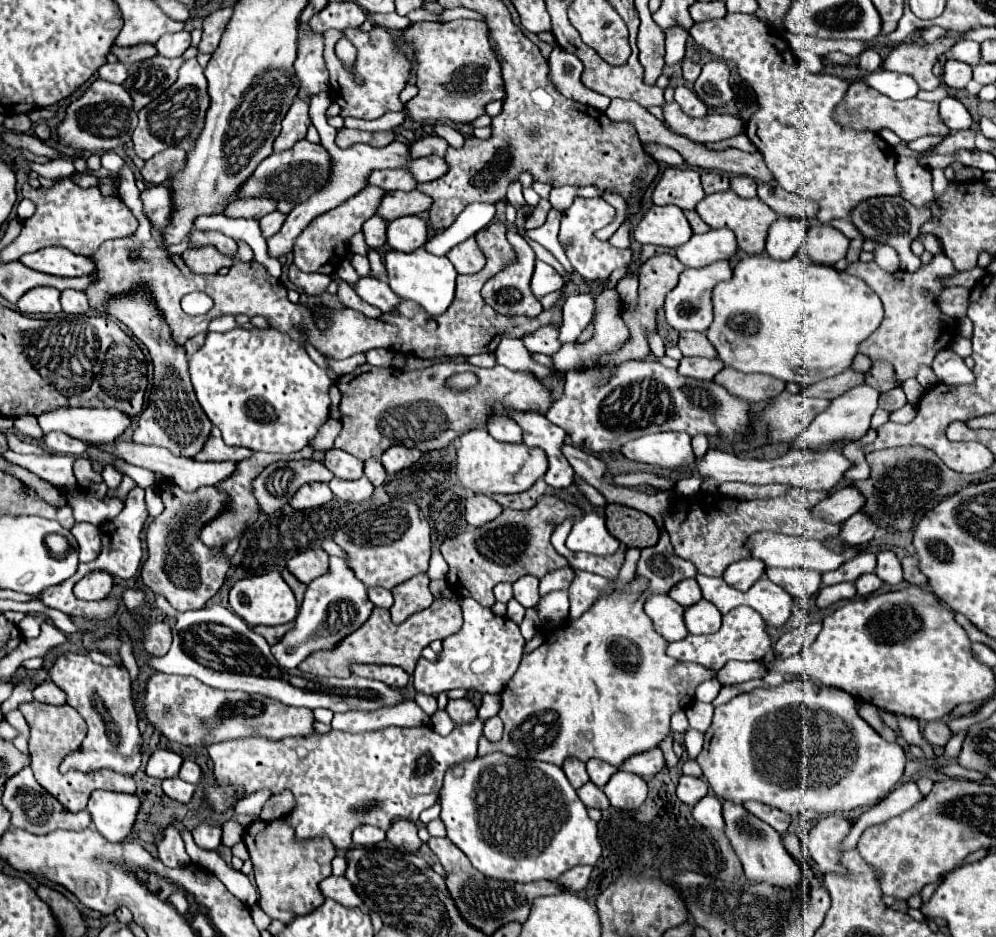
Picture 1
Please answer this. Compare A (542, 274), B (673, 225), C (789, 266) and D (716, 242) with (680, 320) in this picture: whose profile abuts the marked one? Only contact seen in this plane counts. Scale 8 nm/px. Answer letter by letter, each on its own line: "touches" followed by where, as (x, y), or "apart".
A: apart
B: apart
C: touches (711, 299)
D: touches (708, 264)

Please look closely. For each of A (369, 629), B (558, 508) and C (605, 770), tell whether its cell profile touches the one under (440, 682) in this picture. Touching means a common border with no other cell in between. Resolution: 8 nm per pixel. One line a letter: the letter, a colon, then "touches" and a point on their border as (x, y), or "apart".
A: touches (461, 623)
B: touches (475, 600)
C: apart

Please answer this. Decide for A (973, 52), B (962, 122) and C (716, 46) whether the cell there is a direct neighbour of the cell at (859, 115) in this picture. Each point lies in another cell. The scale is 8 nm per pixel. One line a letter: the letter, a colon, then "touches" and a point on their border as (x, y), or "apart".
A: apart
B: touches (941, 118)
C: touches (848, 124)

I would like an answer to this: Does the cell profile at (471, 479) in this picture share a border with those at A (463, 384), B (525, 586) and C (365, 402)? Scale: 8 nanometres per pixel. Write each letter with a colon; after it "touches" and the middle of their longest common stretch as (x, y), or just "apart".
A: apart
B: apart
C: touches (469, 431)

